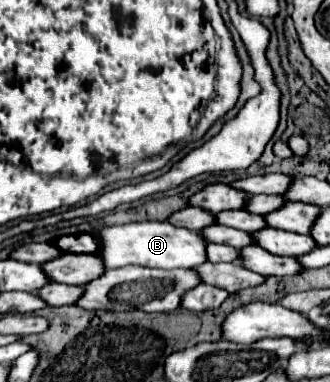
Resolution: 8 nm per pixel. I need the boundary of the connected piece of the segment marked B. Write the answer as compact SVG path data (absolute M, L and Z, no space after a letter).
M139 221L125 225L109 225L101 227L95 233L99 241L99 251L95 255L101 257L103 265L109 267L125 267L125 265L141 265L151 269L191 269L207 261L205 257L205 241L197 231L189 231L183 227L175 227L167 221Z

